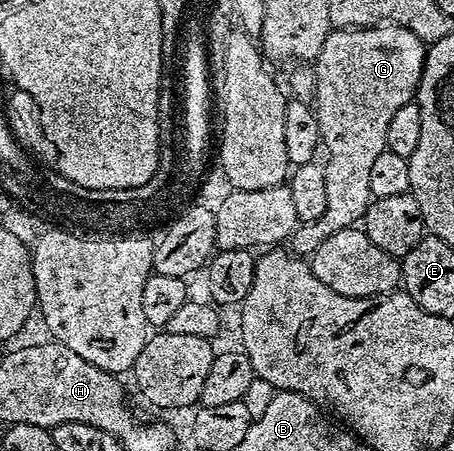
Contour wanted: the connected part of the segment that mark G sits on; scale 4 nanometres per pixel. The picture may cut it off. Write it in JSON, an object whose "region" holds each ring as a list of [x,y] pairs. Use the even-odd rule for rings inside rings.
{"region":[[[396,23],[340,27],[328,32],[313,60],[313,106],[324,155],[321,166],[325,173],[325,213],[315,223],[295,228],[289,247],[296,256],[314,255],[323,239],[362,220],[372,201],[369,168],[377,153],[387,150],[385,133],[393,113],[416,98],[426,56],[423,40]]]}

